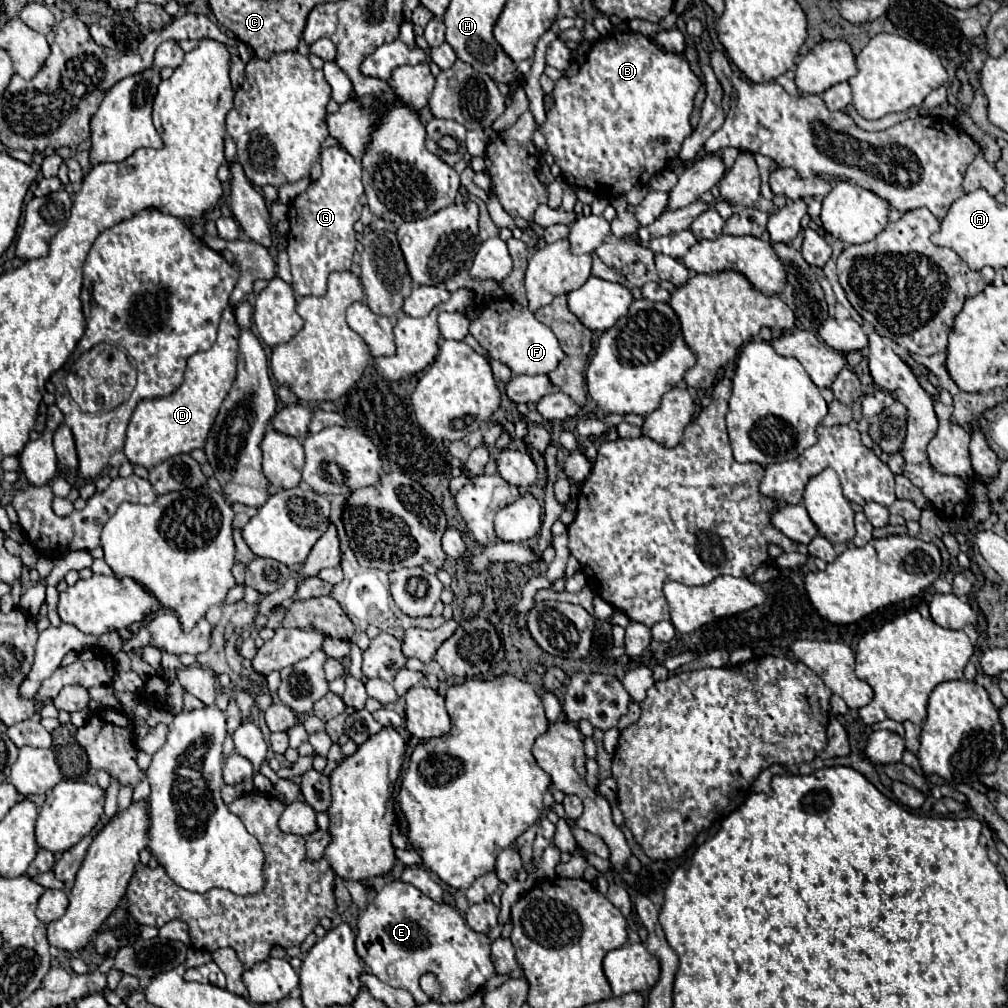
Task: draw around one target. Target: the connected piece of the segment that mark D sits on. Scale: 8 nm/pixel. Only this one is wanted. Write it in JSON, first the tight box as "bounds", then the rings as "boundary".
{"bounds":[124,308,240,468],"boundary":[[[226,308],[220,320],[218,338],[212,344],[212,348],[206,352],[196,352],[188,358],[188,368],[182,386],[166,398],[144,400],[138,404],[130,420],[124,444],[124,454],[132,464],[154,468],[170,456],[186,454],[194,448],[204,446],[206,434],[210,432],[216,414],[236,380],[238,336],[240,328],[236,324],[234,308]]]}

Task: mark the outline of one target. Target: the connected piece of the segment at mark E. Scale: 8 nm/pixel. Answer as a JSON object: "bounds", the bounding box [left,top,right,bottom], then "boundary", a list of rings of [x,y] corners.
{"bounds":[356,880,496,1004],"boundary":[[[402,880],[384,886],[358,918],[356,952],[366,968],[378,980],[408,990],[418,1004],[430,1002],[430,996],[420,988],[424,974],[434,974],[440,982],[440,1004],[462,1002],[476,994],[496,974],[490,944],[492,940],[474,932],[452,904],[438,904]]]}

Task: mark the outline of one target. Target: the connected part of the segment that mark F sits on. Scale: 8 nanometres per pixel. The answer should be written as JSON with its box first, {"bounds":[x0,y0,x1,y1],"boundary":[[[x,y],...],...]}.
{"bounds":[470,300,564,376],"boundary":[[[490,300],[484,308],[484,312],[470,324],[470,334],[480,342],[484,350],[492,354],[494,360],[500,360],[502,364],[508,364],[508,368],[520,376],[520,374],[550,374],[564,358],[564,352],[558,344],[558,338],[554,332],[538,322],[534,314],[520,306],[514,300]]]}

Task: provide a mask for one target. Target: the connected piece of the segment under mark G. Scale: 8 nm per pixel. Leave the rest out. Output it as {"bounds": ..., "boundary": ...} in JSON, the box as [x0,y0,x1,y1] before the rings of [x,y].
{"bounds":[286,148,364,296],"boundary":[[[324,148],[320,154],[322,162],[322,176],[318,180],[312,180],[308,190],[298,194],[288,210],[288,222],[290,222],[290,234],[286,252],[290,256],[292,266],[292,290],[296,296],[324,296],[326,294],[326,278],[334,270],[348,270],[352,266],[352,256],[356,250],[356,232],[354,224],[360,220],[362,204],[358,202],[364,194],[362,188],[362,166],[342,148]]]}

